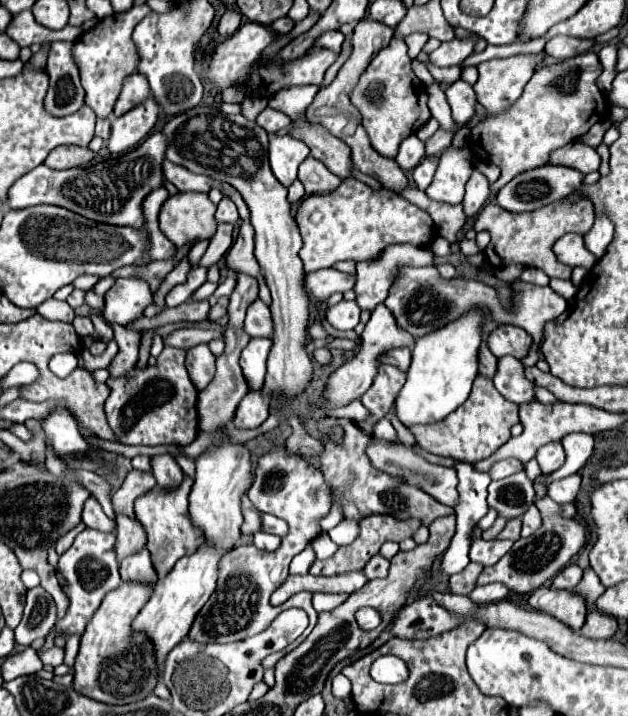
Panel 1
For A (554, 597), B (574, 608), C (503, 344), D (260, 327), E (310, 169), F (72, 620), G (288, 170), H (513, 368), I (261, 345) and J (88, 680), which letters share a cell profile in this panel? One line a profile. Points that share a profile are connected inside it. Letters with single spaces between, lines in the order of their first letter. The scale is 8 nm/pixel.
A B
C
D
E
F
G
H
I
J

